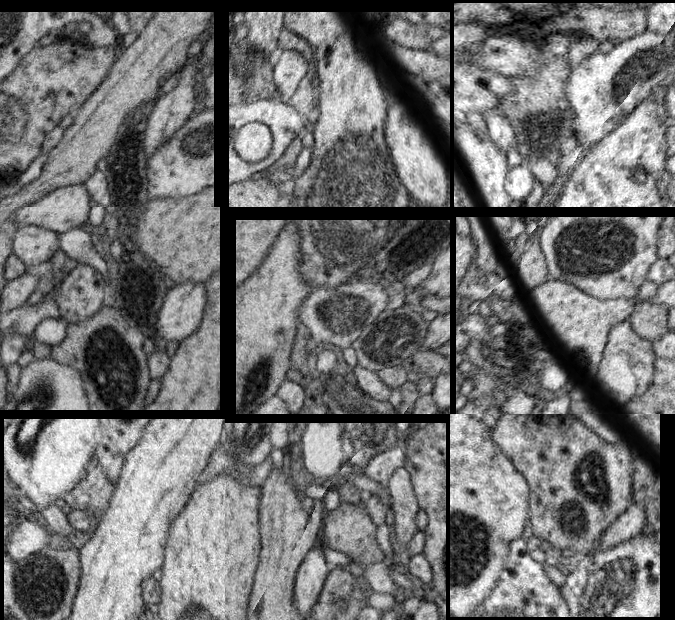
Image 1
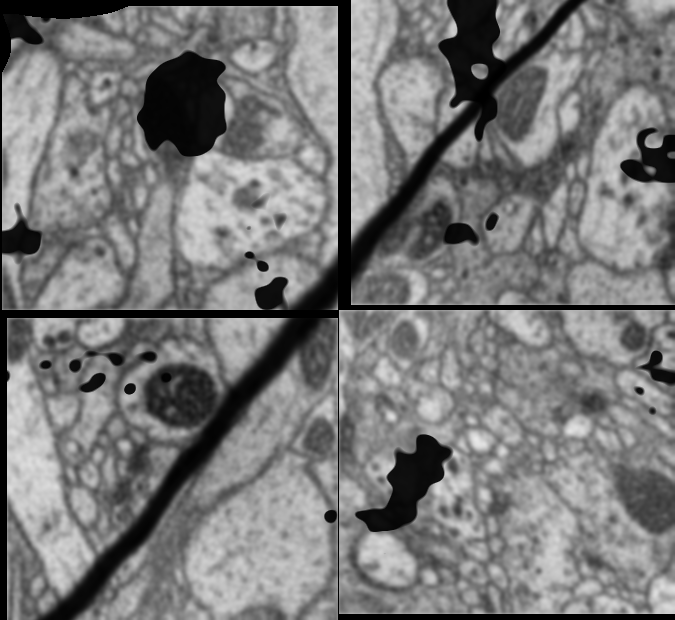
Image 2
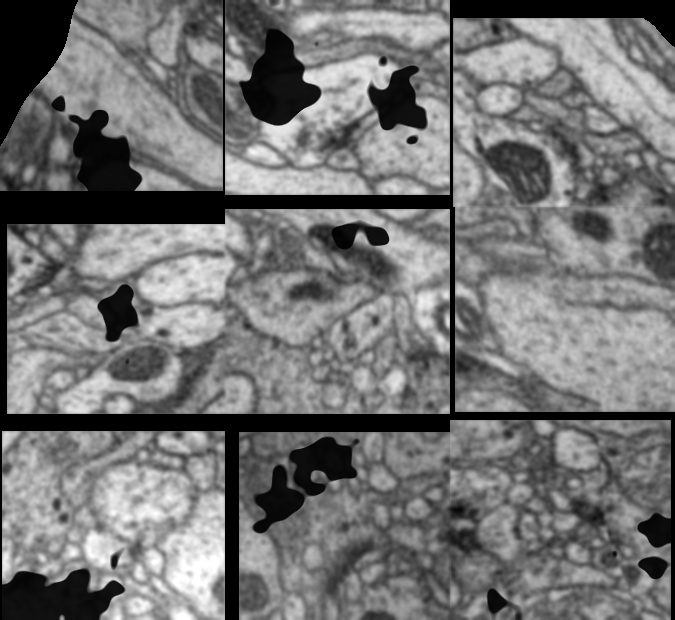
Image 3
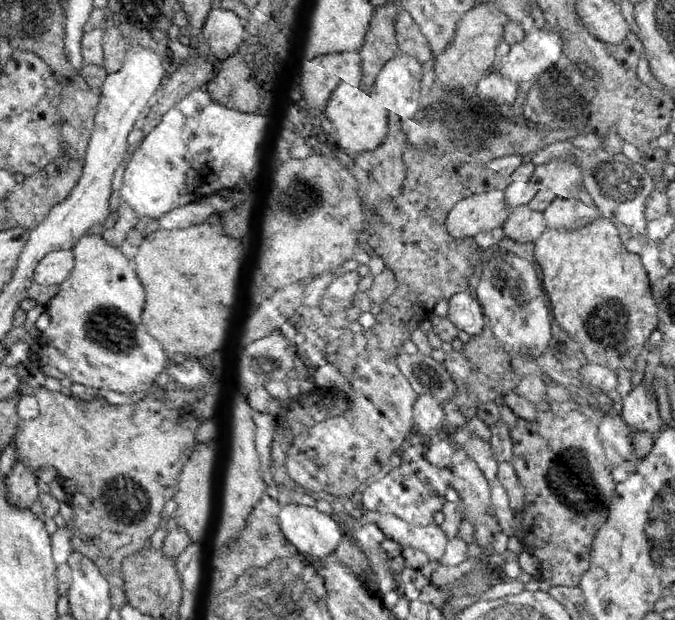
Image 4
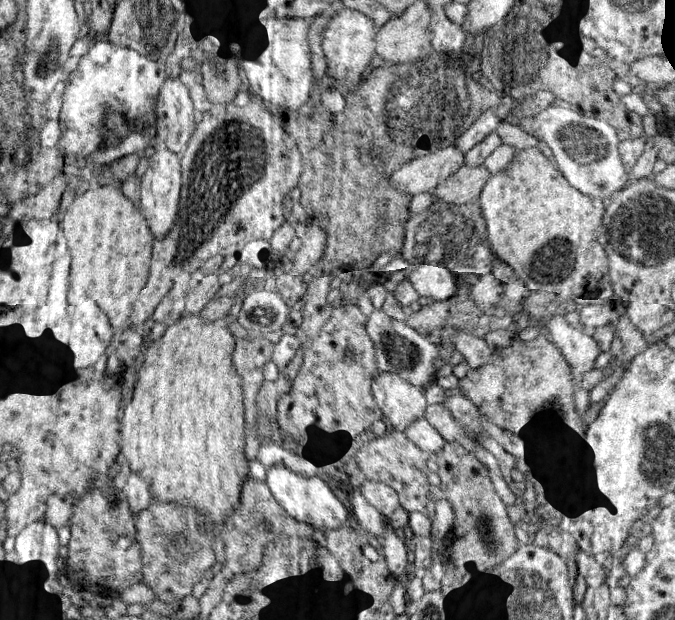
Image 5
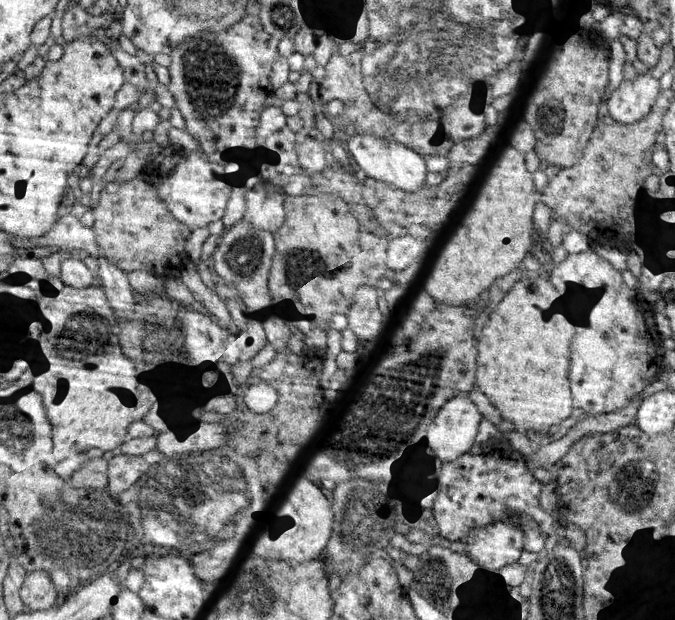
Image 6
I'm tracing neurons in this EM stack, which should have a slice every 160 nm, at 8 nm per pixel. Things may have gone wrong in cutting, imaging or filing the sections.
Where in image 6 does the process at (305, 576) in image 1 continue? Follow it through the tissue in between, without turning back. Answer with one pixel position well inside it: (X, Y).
(390, 162)

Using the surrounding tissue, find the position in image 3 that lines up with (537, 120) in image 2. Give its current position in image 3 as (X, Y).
(151, 386)

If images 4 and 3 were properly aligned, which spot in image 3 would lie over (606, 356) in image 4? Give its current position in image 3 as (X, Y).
(271, 606)

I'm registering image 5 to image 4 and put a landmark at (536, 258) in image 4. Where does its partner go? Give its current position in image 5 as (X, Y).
(477, 216)

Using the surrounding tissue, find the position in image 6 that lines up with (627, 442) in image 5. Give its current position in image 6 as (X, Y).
(44, 138)

